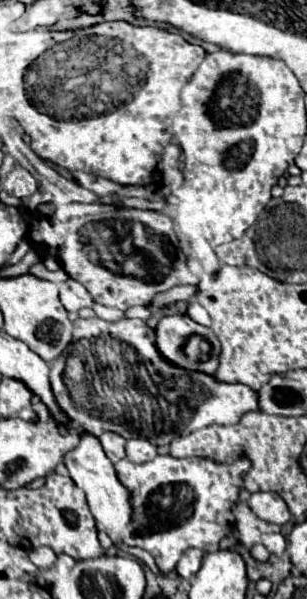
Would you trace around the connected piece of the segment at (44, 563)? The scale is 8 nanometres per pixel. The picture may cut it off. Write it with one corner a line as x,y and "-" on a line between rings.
40,546
40,548
36,548
36,550
30,552
30,560
32,560
38,568
42,568
42,570
54,568
56,558
58,558
58,556
54,554
54,550
52,550
52,548
46,548
46,546

